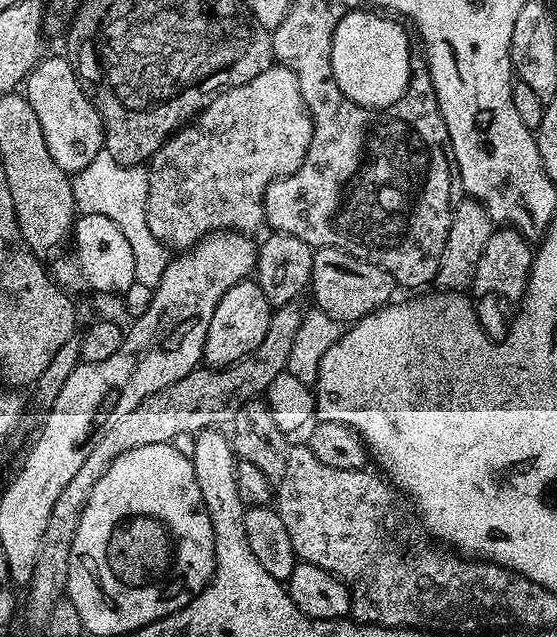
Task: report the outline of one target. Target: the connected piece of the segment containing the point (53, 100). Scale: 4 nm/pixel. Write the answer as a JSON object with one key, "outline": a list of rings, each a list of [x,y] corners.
{"outline":[[[45,56],[36,68],[28,74],[26,78],[26,96],[30,107],[34,107],[34,115],[38,115],[38,123],[42,123],[42,135],[46,139],[46,147],[50,151],[50,156],[54,158],[54,163],[62,167],[65,173],[74,175],[82,167],[94,159],[104,149],[104,124],[90,99],[84,94],[84,87],[76,70],[73,69],[71,60],[67,56],[48,57]]]}

